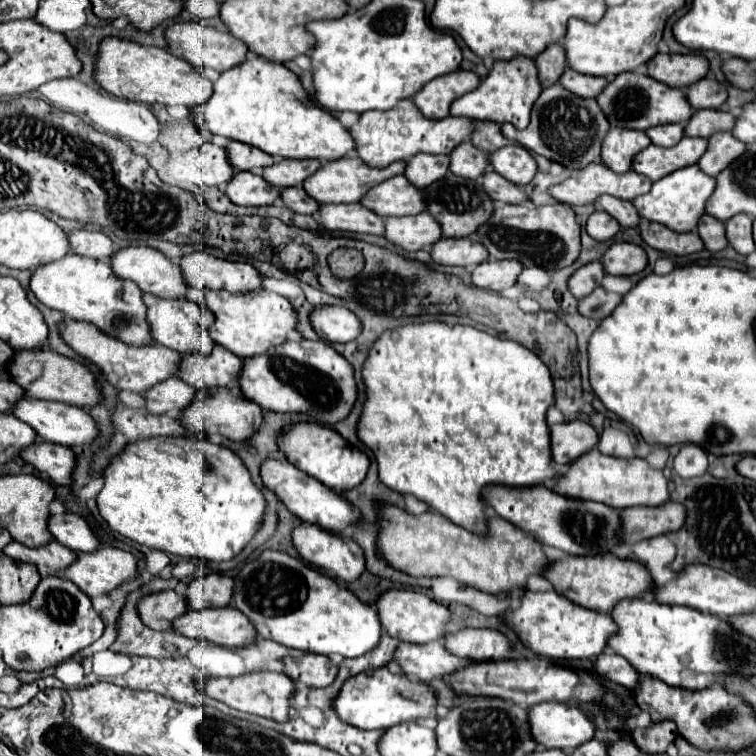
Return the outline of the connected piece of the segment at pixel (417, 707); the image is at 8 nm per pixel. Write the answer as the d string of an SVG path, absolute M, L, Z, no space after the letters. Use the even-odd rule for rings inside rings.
M387 667L349 677L337 695L337 715L359 729L391 729L419 719L437 719L437 693L431 685L413 681L405 673L391 673Z

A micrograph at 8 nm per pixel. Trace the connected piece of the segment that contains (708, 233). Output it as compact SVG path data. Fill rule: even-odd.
M703 215L699 219L697 225L697 233L705 243L705 249L709 249L711 253L721 251L723 247L727 247L727 237L725 237L725 225L721 221L717 221L711 215Z

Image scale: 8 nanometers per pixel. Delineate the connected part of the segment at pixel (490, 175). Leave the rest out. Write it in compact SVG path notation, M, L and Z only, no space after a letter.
M487 169L483 173L483 189L497 203L521 203L521 201L527 201L527 197L525 197L521 187L517 187L511 181L505 181L493 169Z

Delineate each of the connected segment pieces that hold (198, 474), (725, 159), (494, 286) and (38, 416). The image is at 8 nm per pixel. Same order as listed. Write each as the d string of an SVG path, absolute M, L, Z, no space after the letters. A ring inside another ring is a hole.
M157 437L129 445L105 469L105 487L97 497L97 505L111 529L141 545L179 557L231 561L257 535L263 523L267 501L255 487L241 457L231 449L217 447L207 439Z
M729 131L725 133L715 133L709 139L709 147L703 153L703 157L697 161L699 169L711 177L715 177L733 157L739 157L745 151L745 143L737 141Z
M489 259L479 263L471 273L471 283L479 289L489 291L503 291L507 287L513 287L523 265L515 259Z
M23 397L15 409L13 415L17 415L21 421L31 425L37 435L45 441L65 445L65 447L75 447L75 445L91 445L95 437L99 435L99 427L95 425L95 419L81 407L73 407L67 403L53 403L53 401L33 401L29 397Z

